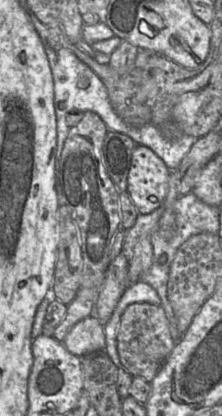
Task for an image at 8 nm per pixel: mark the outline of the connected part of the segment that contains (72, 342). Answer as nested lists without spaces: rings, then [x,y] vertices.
[[[96,315],[88,316],[70,329],[62,343],[70,353],[79,357],[105,350],[104,325]]]

